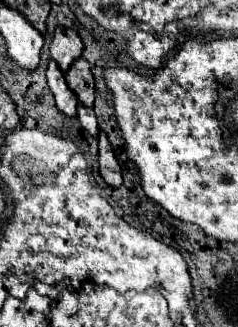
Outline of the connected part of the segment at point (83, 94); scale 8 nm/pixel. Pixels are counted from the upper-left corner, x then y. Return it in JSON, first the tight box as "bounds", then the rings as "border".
{"bounds":[66,58,94,108],"border":[[[78,58],[70,70],[66,72],[66,82],[70,90],[76,94],[80,104],[92,108],[94,106],[94,76],[90,64],[84,58]]]}

